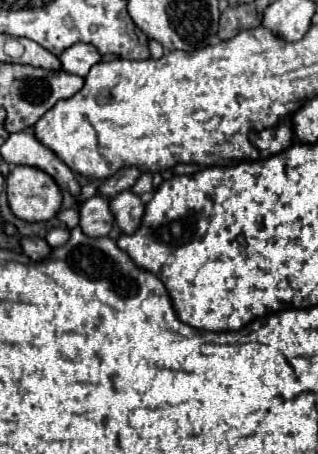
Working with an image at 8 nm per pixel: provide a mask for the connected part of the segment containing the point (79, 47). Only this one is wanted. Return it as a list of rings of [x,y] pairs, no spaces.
[[[83,42],[67,48],[59,58],[61,58],[63,70],[77,74],[77,76],[87,76],[87,70],[91,70],[91,66],[101,62],[99,50],[95,50],[95,46],[91,46],[91,44],[83,44]]]

